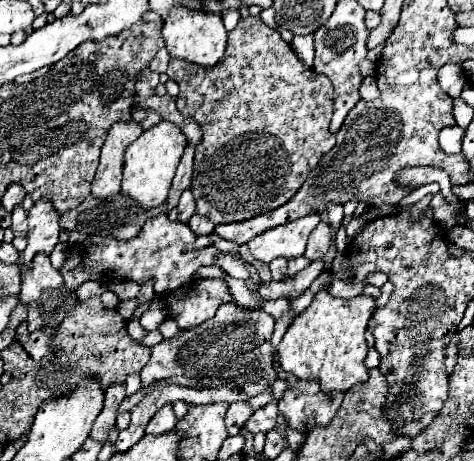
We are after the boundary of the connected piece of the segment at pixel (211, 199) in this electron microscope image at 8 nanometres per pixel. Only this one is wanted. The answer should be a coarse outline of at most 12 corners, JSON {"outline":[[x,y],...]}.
{"outline":[[260,17],[170,59],[214,225],[288,203],[336,143],[330,79]]}

